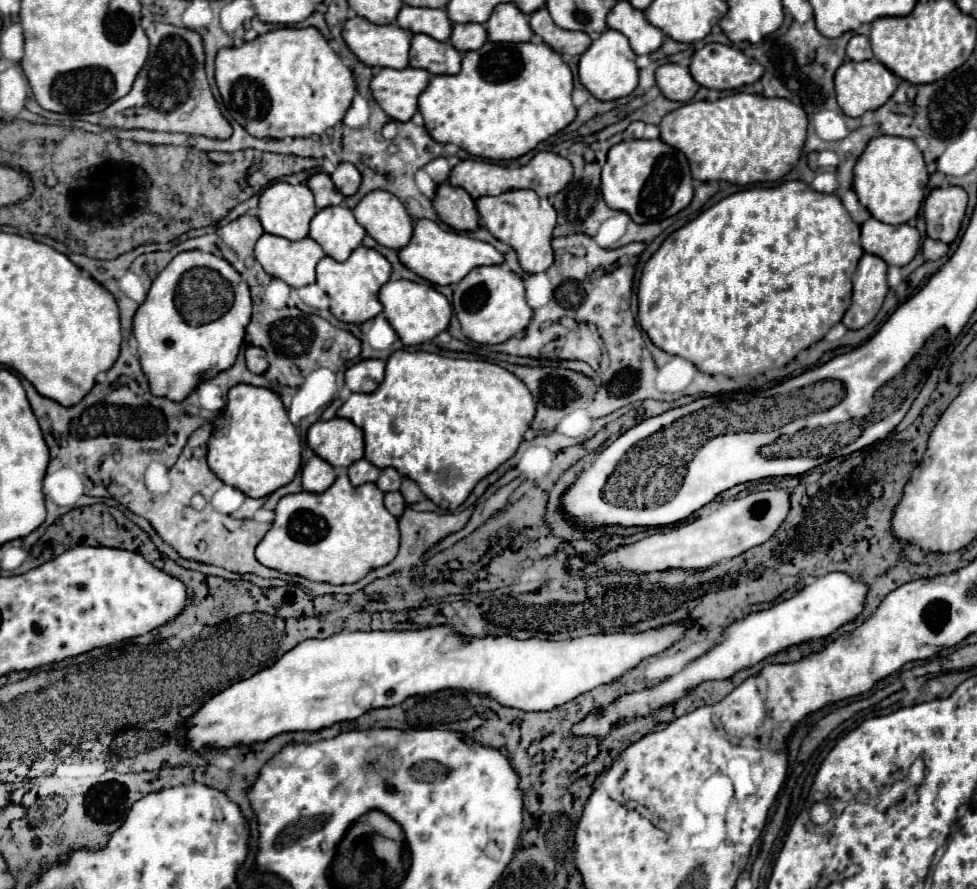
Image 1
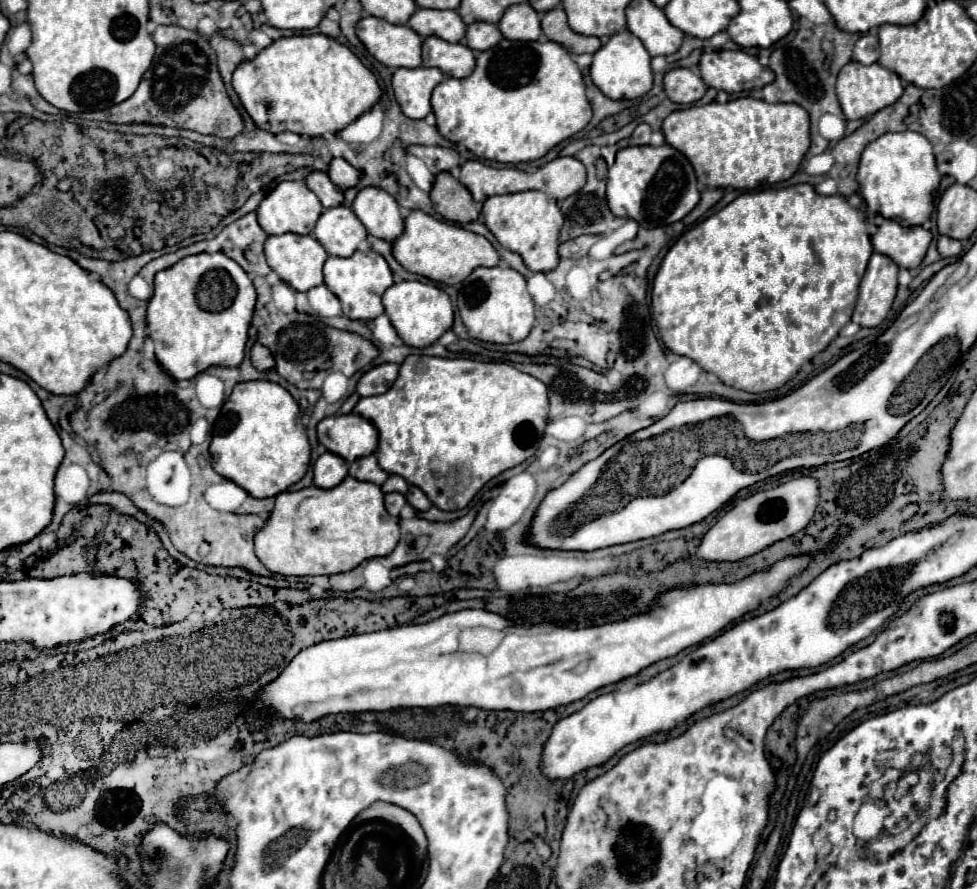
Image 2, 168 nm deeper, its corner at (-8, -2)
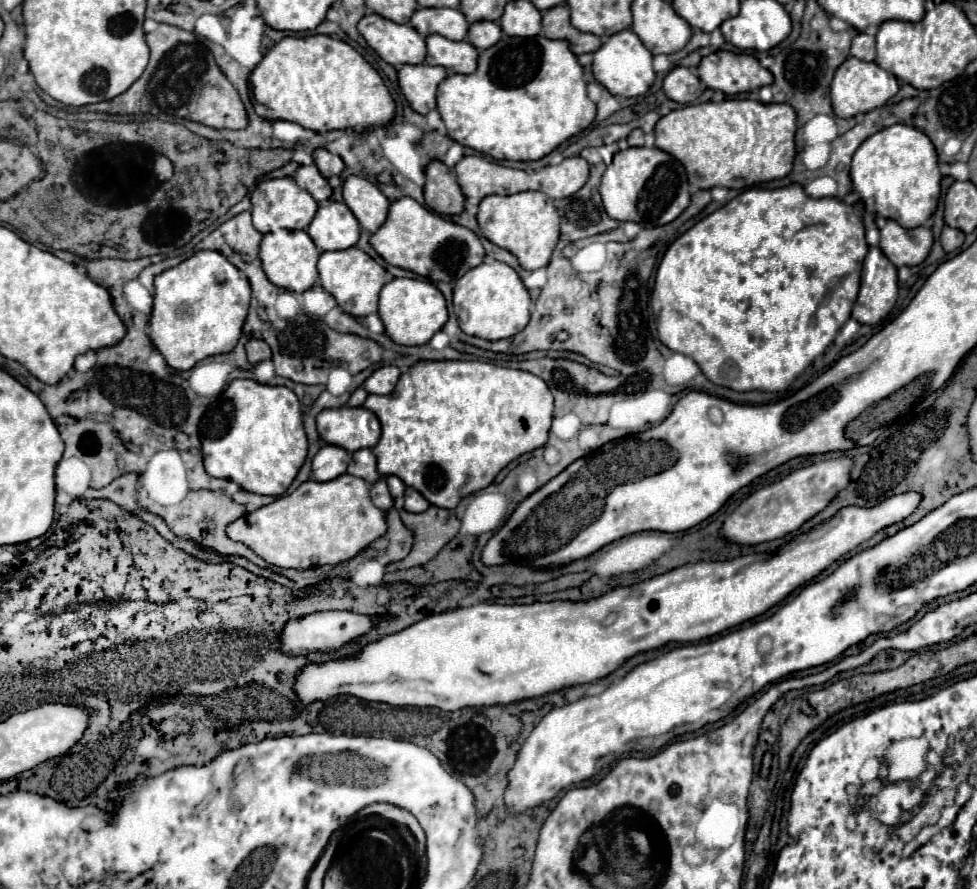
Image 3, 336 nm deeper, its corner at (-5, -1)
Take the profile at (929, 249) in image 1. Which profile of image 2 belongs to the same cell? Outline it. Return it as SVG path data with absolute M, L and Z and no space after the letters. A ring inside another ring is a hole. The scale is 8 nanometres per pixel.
M941 235L939 237L939 243L937 243L937 249L939 249L939 253L943 257L953 257L953 255L959 255L961 253L961 241Z

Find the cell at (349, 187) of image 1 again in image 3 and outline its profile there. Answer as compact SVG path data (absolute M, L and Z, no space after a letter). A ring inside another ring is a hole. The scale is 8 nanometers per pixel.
M316 150L314 152L314 164L318 166L318 170L322 172L322 176L330 178L330 176L338 176L344 170L344 162L340 156L330 154L328 150Z

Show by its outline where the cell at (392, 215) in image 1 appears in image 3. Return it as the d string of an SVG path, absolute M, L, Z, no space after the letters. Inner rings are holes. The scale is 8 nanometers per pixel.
M350 176L344 182L344 202L360 226L370 234L374 234L388 218L390 200L366 178Z

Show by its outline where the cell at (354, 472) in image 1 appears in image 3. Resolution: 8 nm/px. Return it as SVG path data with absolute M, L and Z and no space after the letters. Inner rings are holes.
M364 448L352 454L352 462L348 464L348 474L358 476L368 484L376 484L382 478L376 470L376 456L372 454L370 448Z

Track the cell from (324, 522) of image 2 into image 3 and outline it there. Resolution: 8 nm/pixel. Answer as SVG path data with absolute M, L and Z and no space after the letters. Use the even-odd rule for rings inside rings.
M342 474L326 484L308 480L292 494L238 518L226 528L232 540L252 548L260 558L278 568L316 568L340 564L360 554L388 530L386 514L372 504L370 486L356 476Z

